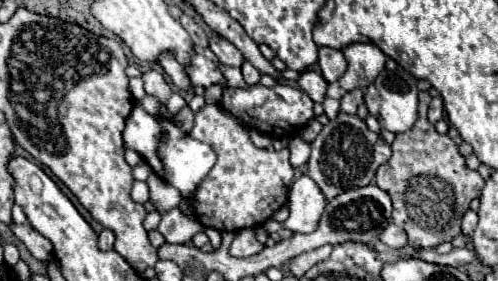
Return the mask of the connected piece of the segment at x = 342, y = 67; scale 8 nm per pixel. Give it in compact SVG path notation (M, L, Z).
M319 48L319 66L321 66L321 74L327 82L335 82L347 70L343 52L333 50L333 48Z

